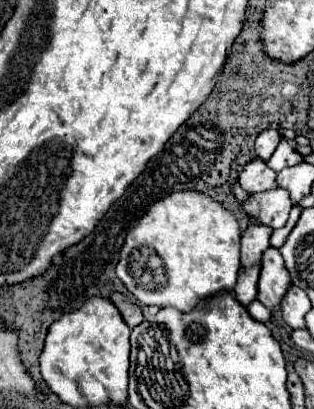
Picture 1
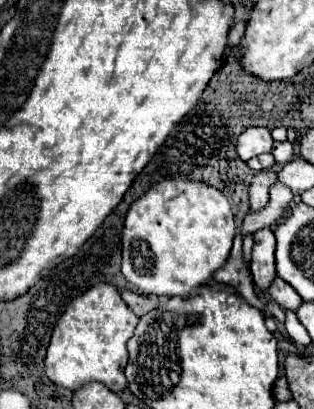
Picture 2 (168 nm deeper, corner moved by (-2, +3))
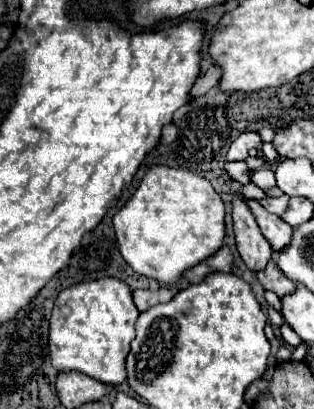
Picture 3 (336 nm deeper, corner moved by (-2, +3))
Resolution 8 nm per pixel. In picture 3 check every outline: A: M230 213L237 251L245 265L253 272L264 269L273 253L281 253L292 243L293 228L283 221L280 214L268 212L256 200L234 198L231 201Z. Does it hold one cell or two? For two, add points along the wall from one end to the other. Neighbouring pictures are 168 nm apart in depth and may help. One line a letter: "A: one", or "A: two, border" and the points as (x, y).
A: two, border (246, 200), (246, 205), (256, 220), (260, 232), (270, 244), (270, 249), (273, 252)

